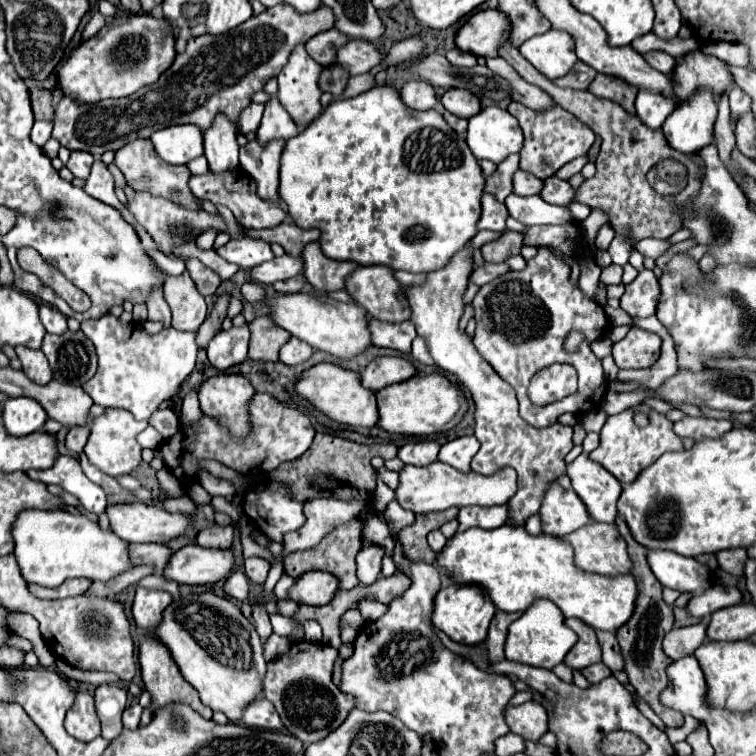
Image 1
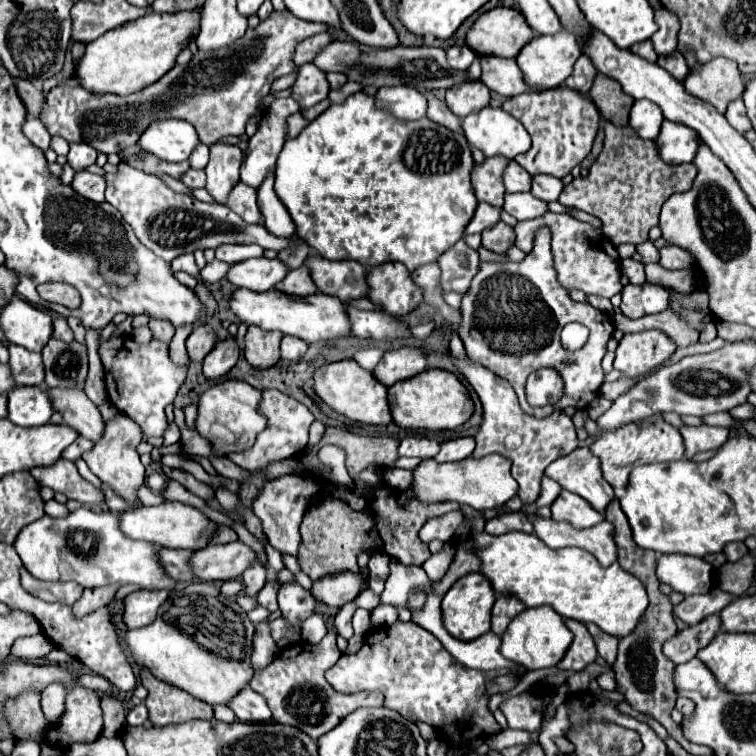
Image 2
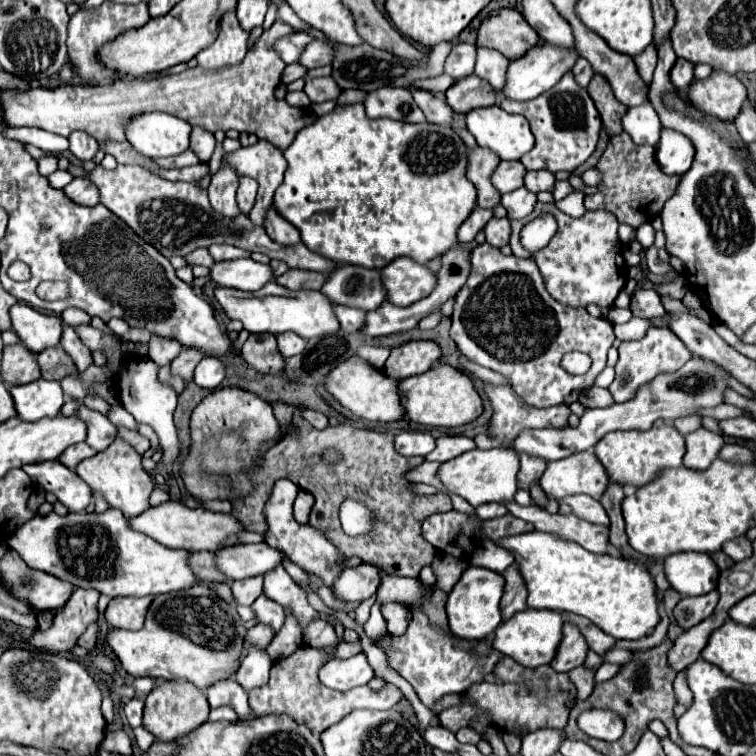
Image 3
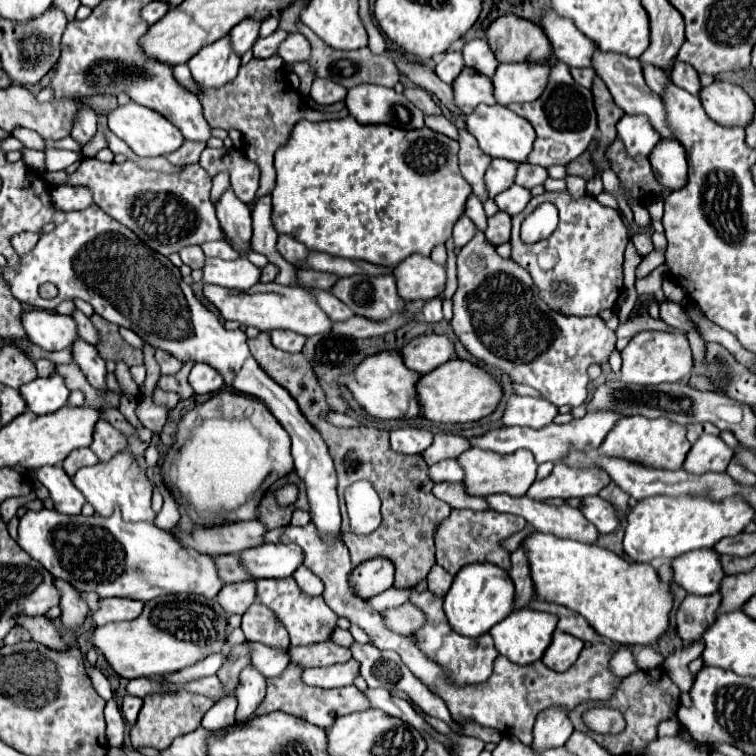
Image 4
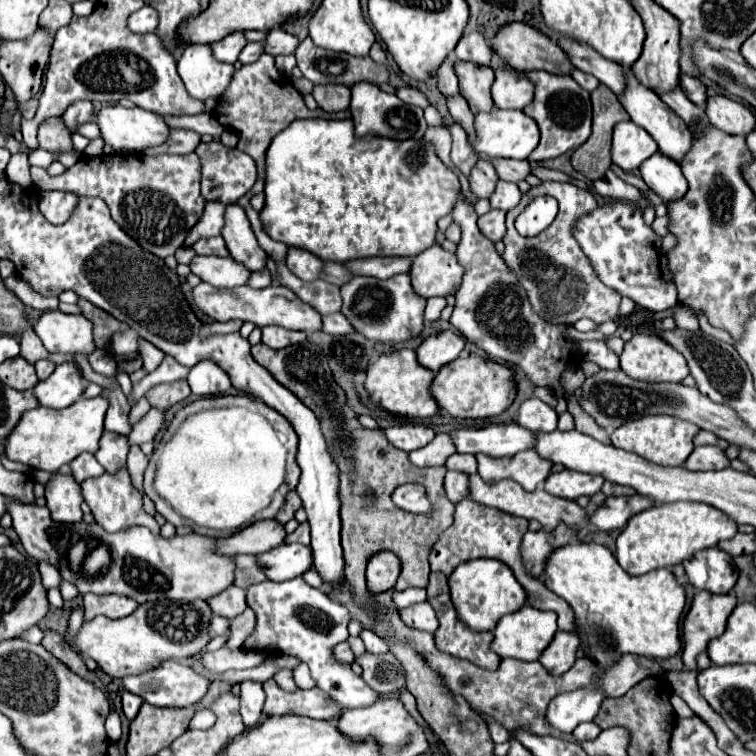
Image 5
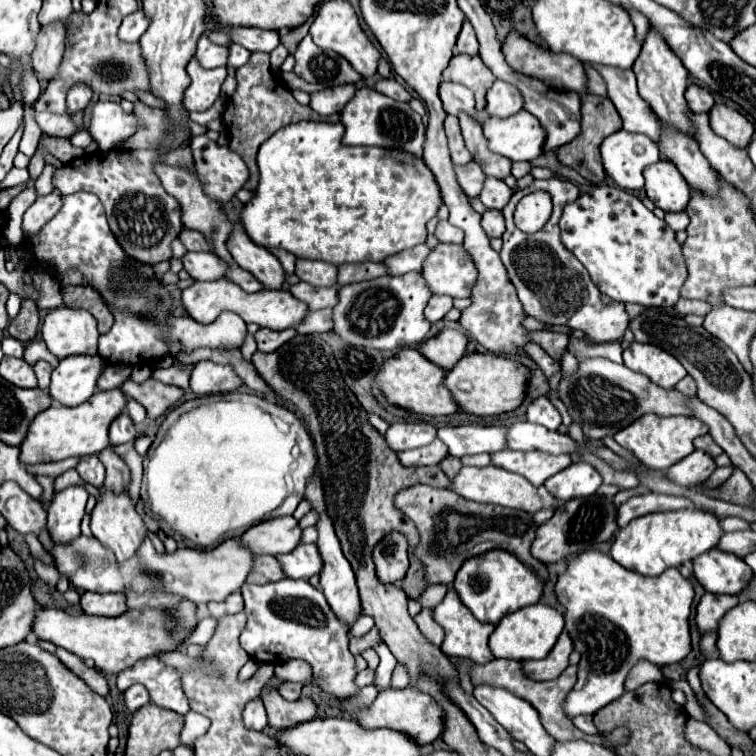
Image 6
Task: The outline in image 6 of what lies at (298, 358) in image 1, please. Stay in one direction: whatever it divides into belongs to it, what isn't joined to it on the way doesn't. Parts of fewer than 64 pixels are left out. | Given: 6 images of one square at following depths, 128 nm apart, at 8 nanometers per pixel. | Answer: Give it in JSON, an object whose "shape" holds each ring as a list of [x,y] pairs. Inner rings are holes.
{"shape":[[[260,328],[256,332],[258,350],[260,352],[274,352],[276,348],[280,348],[282,344],[286,344],[294,336],[296,336],[294,328],[288,328],[288,330],[282,330],[282,332],[276,332],[276,330],[270,330],[270,328]]]}

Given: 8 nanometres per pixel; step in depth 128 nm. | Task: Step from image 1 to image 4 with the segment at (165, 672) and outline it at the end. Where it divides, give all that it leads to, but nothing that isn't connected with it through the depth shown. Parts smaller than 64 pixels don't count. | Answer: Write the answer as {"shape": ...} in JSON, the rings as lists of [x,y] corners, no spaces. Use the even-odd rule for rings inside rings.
{"shape":[[[168,692],[168,694],[160,694],[160,696],[146,696],[138,722],[132,726],[132,732],[130,732],[132,746],[136,750],[140,746],[152,746],[156,750],[164,750],[172,744],[172,740],[176,736],[196,730],[202,722],[202,716],[212,706],[214,706],[214,700],[200,696],[200,694],[192,694],[192,692]]]}

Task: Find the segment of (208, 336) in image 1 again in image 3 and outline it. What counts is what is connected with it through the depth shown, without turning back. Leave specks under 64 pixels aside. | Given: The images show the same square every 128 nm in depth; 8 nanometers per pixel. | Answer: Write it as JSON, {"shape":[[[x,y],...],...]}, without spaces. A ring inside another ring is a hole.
{"shape":[[[184,348],[174,360],[172,360],[172,374],[182,376],[186,382],[192,380],[196,364],[204,358],[204,352],[198,352],[198,348]]]}

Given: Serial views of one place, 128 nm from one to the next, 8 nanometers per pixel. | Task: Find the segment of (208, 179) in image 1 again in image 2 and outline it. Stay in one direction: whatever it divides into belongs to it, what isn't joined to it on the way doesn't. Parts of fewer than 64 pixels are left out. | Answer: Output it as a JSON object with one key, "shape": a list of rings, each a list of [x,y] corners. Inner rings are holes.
{"shape":[[[190,168],[184,176],[182,176],[182,182],[188,186],[188,188],[204,188],[206,184],[206,176],[204,176],[204,170],[194,170]],[[238,182],[232,188],[232,194],[228,194],[226,206],[234,210],[238,216],[242,216],[242,220],[246,220],[248,224],[262,224],[260,208],[256,204],[256,192],[252,186]]]}

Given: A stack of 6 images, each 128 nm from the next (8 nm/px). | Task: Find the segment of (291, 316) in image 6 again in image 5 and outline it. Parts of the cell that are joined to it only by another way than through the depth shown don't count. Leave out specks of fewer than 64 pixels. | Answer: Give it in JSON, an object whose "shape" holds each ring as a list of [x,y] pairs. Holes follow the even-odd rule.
{"shape":[[[206,282],[194,288],[194,302],[196,306],[210,318],[224,322],[238,318],[242,322],[252,322],[258,328],[262,326],[282,326],[286,330],[304,330],[304,332],[318,332],[320,330],[320,312],[316,312],[310,304],[304,304],[296,294],[288,292],[280,294],[278,288],[268,286],[262,290],[254,290],[250,286],[238,288],[214,288]]]}

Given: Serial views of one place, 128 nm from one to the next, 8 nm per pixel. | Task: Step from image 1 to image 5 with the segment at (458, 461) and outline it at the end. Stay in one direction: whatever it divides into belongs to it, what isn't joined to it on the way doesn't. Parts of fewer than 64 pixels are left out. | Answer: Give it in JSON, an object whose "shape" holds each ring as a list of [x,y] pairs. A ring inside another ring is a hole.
{"shape":[[[438,434],[432,444],[410,452],[410,462],[416,466],[444,466],[448,456],[452,456],[454,452],[456,446],[452,444],[450,434]]]}

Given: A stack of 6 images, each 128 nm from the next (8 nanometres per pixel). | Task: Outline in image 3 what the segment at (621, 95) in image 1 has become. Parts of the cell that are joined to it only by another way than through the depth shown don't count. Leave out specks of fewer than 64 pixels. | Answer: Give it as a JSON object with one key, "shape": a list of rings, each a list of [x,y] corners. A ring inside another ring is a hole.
{"shape":[[[594,76],[590,80],[590,86],[588,86],[588,94],[592,96],[600,116],[602,116],[602,122],[604,122],[604,130],[608,132],[608,136],[616,136],[622,132],[622,116],[626,114],[626,106],[622,102],[616,100],[614,92],[612,92],[612,86],[608,84],[608,80],[604,76]]]}

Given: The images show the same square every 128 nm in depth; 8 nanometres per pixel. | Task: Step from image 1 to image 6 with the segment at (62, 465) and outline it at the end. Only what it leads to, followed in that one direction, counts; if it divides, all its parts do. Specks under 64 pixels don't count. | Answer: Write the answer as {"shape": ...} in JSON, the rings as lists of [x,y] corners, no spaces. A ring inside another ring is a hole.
{"shape":[[[68,486],[56,492],[48,506],[48,530],[54,542],[68,544],[80,536],[80,522],[88,492],[84,486]]]}

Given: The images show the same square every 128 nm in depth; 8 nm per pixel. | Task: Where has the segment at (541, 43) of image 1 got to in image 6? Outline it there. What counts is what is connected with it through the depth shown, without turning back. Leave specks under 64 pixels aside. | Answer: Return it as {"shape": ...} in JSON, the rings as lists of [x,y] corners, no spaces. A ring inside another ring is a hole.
{"shape":[[[496,80],[488,90],[486,98],[488,98],[486,114],[490,116],[506,118],[520,112],[524,106],[524,98],[520,96],[520,90],[514,84],[508,84],[504,80]]]}

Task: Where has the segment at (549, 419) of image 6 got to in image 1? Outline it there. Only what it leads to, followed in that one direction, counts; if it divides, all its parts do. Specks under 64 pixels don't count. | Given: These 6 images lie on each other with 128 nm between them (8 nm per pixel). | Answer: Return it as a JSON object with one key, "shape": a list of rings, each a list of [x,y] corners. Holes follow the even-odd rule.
{"shape":[[[480,230],[468,242],[468,246],[464,246],[458,254],[454,254],[448,266],[428,272],[422,284],[406,286],[404,296],[412,310],[410,320],[416,326],[418,336],[426,340],[428,352],[434,358],[434,362],[442,370],[454,374],[470,390],[472,400],[476,402],[474,434],[482,446],[472,458],[472,472],[490,476],[506,466],[512,466],[518,472],[518,492],[510,498],[508,508],[510,508],[510,520],[514,522],[514,526],[524,526],[524,522],[538,512],[542,504],[542,496],[546,492],[544,488],[548,488],[552,480],[566,474],[564,456],[572,450],[574,428],[562,426],[558,422],[548,428],[532,428],[530,424],[526,424],[518,414],[516,392],[512,392],[512,388],[504,380],[500,380],[494,368],[476,352],[472,338],[460,332],[458,328],[458,322],[464,314],[462,298],[468,288],[468,276],[472,274],[472,268],[474,268],[472,250],[482,248],[488,242],[494,242],[500,236],[502,232]]]}

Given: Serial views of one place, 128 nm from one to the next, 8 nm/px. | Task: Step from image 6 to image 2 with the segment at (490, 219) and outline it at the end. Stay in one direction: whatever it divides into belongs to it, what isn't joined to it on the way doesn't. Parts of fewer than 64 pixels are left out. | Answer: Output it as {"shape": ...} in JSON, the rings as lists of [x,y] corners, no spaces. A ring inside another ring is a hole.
{"shape":[[[500,222],[500,224],[496,224],[494,228],[482,232],[482,246],[484,246],[486,250],[498,252],[498,254],[508,252],[508,248],[514,246],[514,240],[516,240],[514,228],[510,228],[510,226],[504,224],[504,222]]]}

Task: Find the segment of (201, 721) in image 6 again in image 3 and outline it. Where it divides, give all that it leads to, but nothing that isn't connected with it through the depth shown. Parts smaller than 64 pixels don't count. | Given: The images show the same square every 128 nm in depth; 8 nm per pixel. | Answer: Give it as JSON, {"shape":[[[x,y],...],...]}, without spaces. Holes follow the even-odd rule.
{"shape":[[[220,706],[220,708],[214,708],[210,710],[210,720],[228,720],[228,722],[234,722],[238,716],[236,712],[230,708],[230,706]]]}

